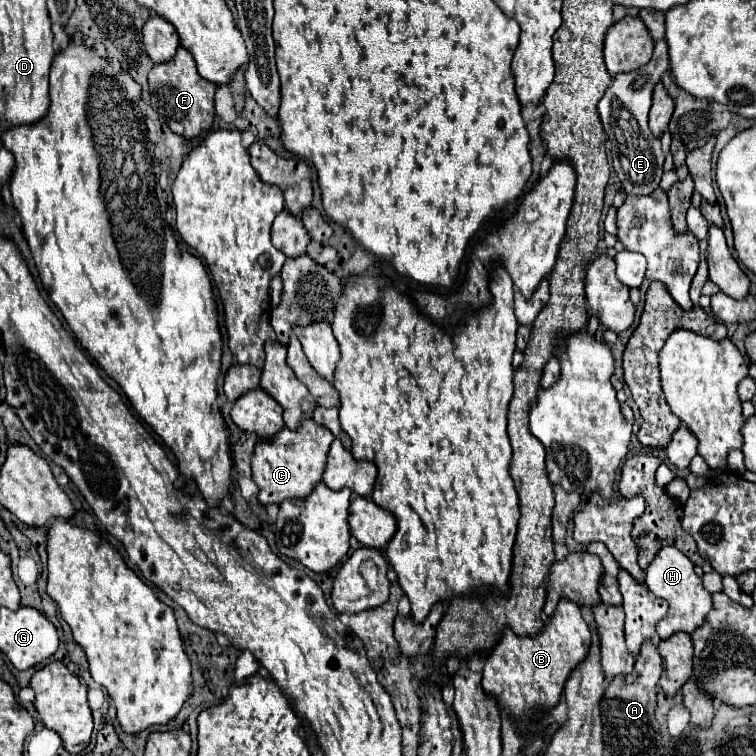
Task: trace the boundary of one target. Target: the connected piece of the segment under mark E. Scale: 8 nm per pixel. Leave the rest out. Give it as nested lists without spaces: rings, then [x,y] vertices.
[[[662,38],[654,44],[652,60],[640,70],[618,74],[612,80],[610,88],[606,90],[604,98],[598,102],[598,112],[612,152],[612,166],[626,194],[634,194],[634,196],[650,194],[658,188],[662,178],[664,152],[660,148],[660,140],[648,128],[648,110],[650,110],[652,90],[660,82],[662,74],[666,72],[668,72],[668,46],[666,40]]]

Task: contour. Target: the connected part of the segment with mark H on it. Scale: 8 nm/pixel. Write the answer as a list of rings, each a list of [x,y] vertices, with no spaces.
[[[666,546],[656,554],[654,562],[646,568],[646,586],[652,590],[654,596],[660,596],[670,604],[668,614],[656,626],[656,632],[662,640],[670,638],[676,632],[692,634],[696,628],[704,624],[708,612],[712,610],[710,592],[702,586],[702,580],[694,572],[694,564],[690,562],[690,558],[676,546]]]

